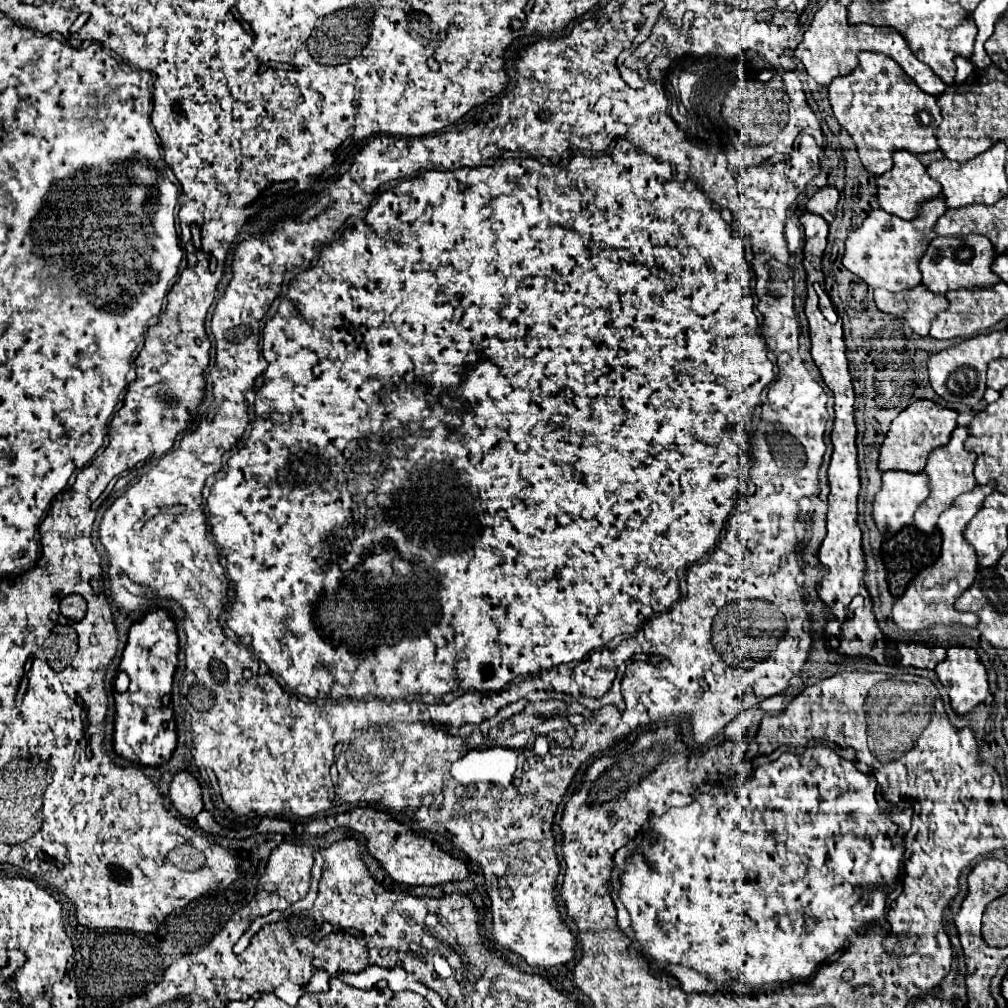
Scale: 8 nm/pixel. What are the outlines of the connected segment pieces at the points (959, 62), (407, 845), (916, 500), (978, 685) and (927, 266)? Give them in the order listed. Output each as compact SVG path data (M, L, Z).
M957 57L955 59L955 67L957 67L957 75L955 75L955 85L961 85L961 81L965 81L971 73L973 73L973 63L969 59Z
M353 809L353 811L341 813L337 819L339 819L339 825L353 827L355 831L365 835L369 855L387 871L387 875L395 883L435 887L435 885L445 885L453 881L463 881L467 877L467 867L463 861L447 855L431 841L411 833L409 827L399 825L385 813L379 813L373 809Z
M883 473L883 487L873 501L873 519L883 535L897 533L913 521L917 507L929 497L929 477L921 473Z
M953 645L935 673L947 687L955 713L965 715L987 695L987 671L975 649Z
M981 235L969 237L935 237L919 261L923 273L923 285L933 293L947 293L949 289L973 289L991 287L1001 279L991 271L991 263L997 257L993 243Z

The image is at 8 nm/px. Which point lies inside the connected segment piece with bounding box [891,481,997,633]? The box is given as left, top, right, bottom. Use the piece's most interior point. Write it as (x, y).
(929, 599)

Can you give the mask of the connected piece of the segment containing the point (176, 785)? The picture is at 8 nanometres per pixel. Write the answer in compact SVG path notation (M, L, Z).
M181 771L173 777L169 787L169 799L171 805L177 809L177 813L187 819L195 819L203 811L199 783L187 771Z

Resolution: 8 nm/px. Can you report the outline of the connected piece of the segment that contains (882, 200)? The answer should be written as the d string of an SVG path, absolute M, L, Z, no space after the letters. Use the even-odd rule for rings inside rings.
M897 151L893 153L893 169L883 173L881 177L877 177L877 187L879 187L879 205L881 209L885 209L887 213L893 213L897 217L903 219L913 219L917 215L917 207L921 201L933 199L941 193L941 185L937 185L937 181L933 181L927 173L927 169L921 165L921 161L909 153L909 151Z

